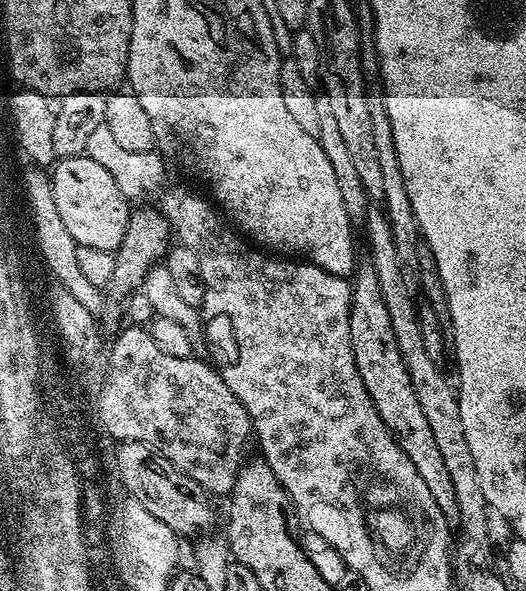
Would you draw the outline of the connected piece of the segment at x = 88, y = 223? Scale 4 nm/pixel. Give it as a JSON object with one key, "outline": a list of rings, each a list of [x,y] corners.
{"outline":[[[84,153],[68,159],[59,159],[54,164],[49,178],[53,201],[57,201],[57,213],[61,213],[61,221],[65,221],[73,241],[80,247],[115,252],[125,237],[132,208],[121,189],[117,189],[113,176]]]}

